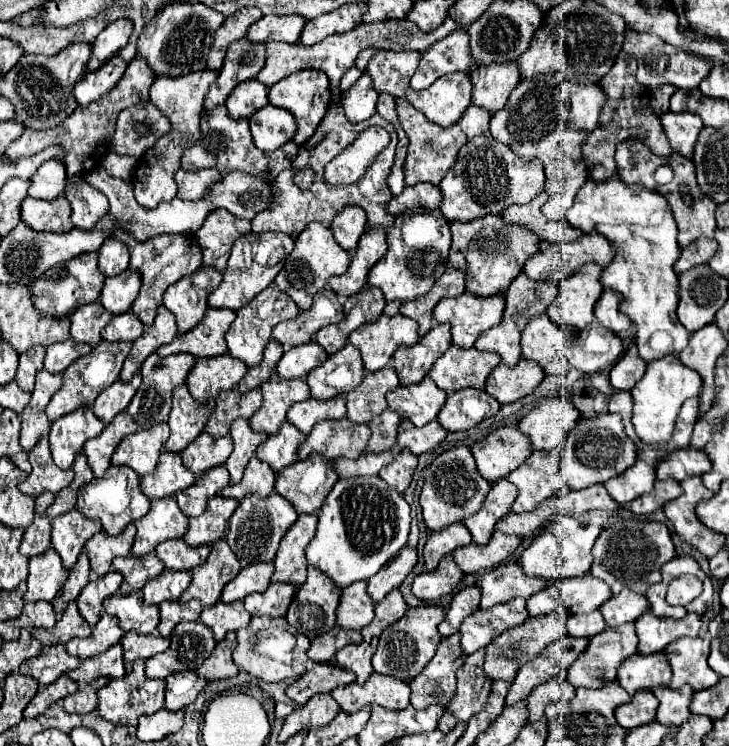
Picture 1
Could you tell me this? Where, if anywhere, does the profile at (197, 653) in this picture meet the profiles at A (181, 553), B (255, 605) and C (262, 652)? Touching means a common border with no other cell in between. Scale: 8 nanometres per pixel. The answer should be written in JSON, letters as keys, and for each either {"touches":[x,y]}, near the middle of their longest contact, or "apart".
{"A":"apart","B":"apart","C":"apart"}

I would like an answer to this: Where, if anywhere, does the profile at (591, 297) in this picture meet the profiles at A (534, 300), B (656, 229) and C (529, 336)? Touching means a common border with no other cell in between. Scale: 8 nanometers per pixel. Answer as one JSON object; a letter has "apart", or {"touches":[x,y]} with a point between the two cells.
{"A":{"touches":[553,299]},"B":{"touches":[599,278]},"C":{"touches":[558,323]}}

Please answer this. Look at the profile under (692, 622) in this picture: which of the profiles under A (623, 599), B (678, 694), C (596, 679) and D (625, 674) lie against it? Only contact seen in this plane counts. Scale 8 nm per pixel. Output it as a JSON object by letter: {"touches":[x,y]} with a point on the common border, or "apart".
{"A":{"touches":[642,614]},"B":"apart","C":{"touches":[636,635]},"D":{"touches":[649,653]}}

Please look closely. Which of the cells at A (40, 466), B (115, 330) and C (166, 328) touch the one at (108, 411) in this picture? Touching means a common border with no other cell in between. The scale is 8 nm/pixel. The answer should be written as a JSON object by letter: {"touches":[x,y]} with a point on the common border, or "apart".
{"A":"apart","B":"apart","C":{"touches":[131,377]}}

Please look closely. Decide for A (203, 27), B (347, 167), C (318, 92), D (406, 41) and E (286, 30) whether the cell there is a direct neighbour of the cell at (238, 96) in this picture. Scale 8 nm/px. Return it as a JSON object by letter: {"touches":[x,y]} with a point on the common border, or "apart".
{"A":"apart","B":"apart","C":{"touches":[267,97]},"D":{"touches":[261,82]},"E":"apart"}

